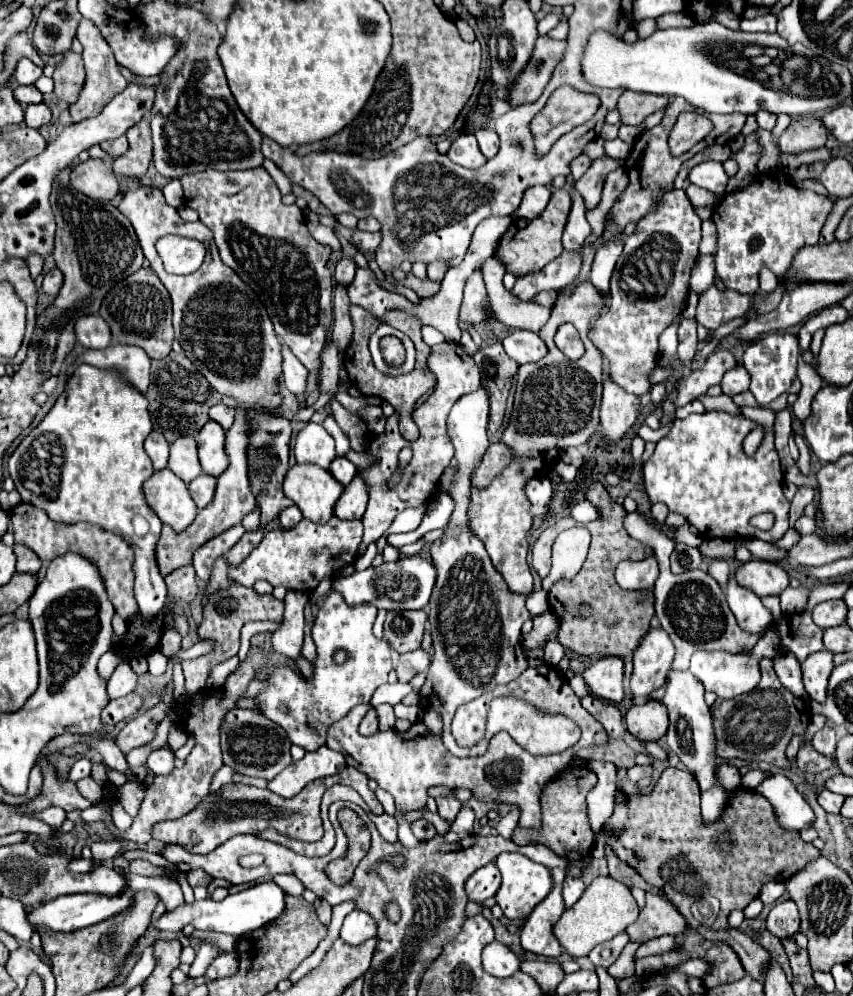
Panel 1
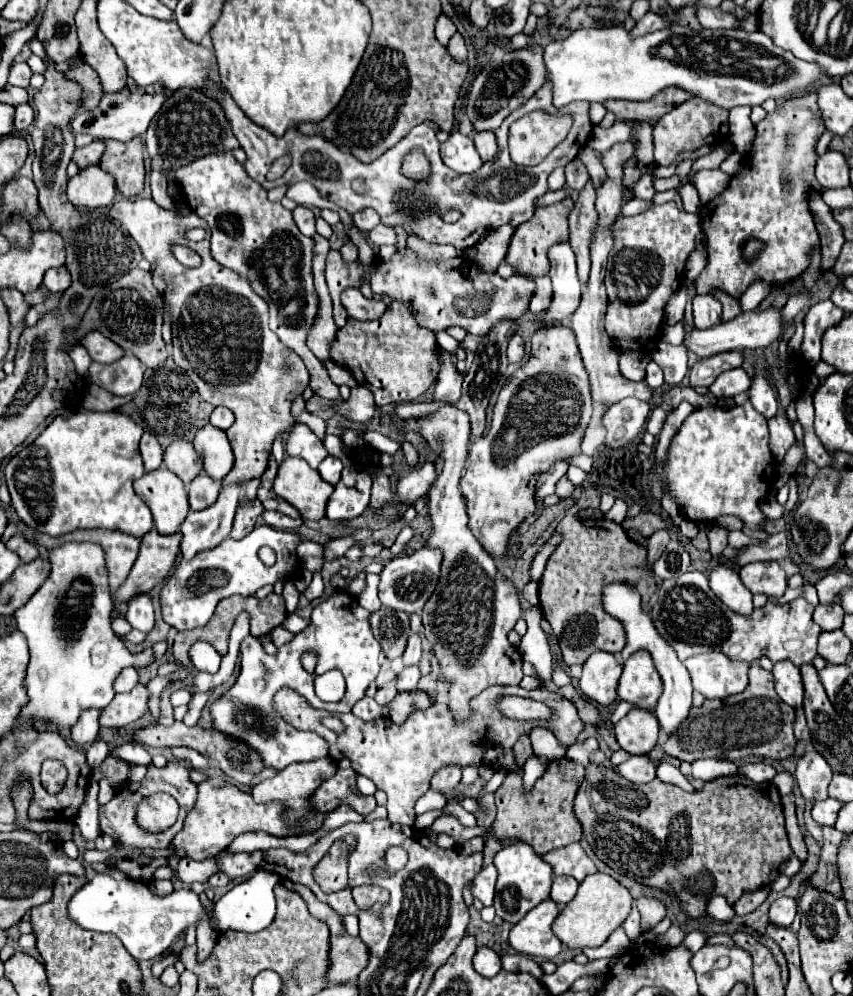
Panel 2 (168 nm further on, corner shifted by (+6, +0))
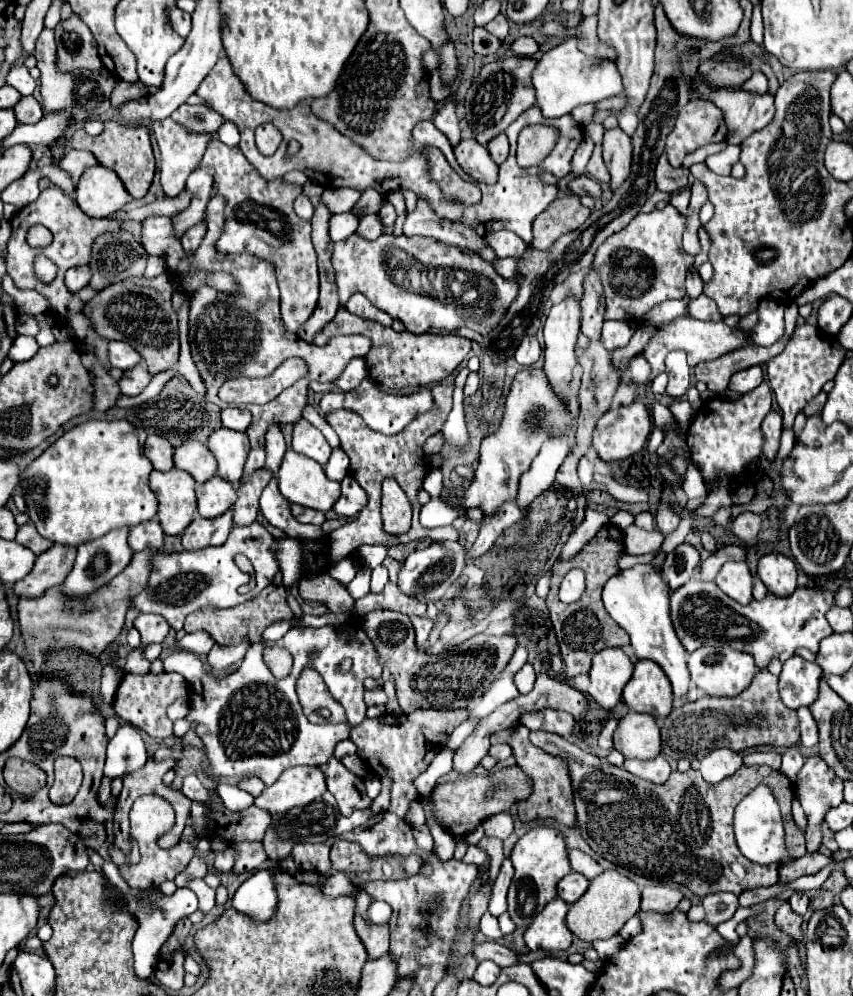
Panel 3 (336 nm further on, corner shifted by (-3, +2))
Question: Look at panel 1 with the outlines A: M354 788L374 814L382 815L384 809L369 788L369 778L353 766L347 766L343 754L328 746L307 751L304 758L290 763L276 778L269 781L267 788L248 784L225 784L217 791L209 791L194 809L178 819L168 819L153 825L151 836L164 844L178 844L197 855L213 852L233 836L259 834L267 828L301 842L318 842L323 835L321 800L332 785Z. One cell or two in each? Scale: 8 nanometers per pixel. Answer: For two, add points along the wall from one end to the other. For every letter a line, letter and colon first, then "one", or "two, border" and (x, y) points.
A: two, border (347, 766), (337, 773), (312, 780), (290, 796), (279, 795), (267, 786)

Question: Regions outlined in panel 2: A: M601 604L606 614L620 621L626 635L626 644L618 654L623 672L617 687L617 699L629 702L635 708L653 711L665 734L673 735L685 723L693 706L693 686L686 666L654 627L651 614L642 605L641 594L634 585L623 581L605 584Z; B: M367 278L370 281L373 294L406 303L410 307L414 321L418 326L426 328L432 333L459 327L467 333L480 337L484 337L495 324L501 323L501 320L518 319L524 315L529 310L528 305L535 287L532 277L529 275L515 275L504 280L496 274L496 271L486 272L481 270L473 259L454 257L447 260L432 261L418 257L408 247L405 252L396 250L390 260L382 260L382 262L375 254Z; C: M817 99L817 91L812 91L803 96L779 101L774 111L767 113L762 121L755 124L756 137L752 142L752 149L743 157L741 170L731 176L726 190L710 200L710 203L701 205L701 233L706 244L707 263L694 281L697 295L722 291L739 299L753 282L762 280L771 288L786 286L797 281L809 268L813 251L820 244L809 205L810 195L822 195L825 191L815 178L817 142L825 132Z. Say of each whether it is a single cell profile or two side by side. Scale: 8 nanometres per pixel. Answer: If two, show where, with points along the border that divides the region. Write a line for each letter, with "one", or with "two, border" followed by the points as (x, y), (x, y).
A: two, border (623, 663), (639, 649), (645, 650), (651, 657), (662, 683), (662, 691), (653, 711)
B: one
C: one

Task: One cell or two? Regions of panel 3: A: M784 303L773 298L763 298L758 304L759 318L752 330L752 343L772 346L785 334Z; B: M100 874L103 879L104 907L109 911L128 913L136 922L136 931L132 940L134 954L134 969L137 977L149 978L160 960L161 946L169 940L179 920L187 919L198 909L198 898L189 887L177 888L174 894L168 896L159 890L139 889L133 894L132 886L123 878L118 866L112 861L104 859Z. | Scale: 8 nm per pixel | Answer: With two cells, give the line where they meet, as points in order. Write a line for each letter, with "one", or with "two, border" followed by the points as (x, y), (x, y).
A: one
B: one

